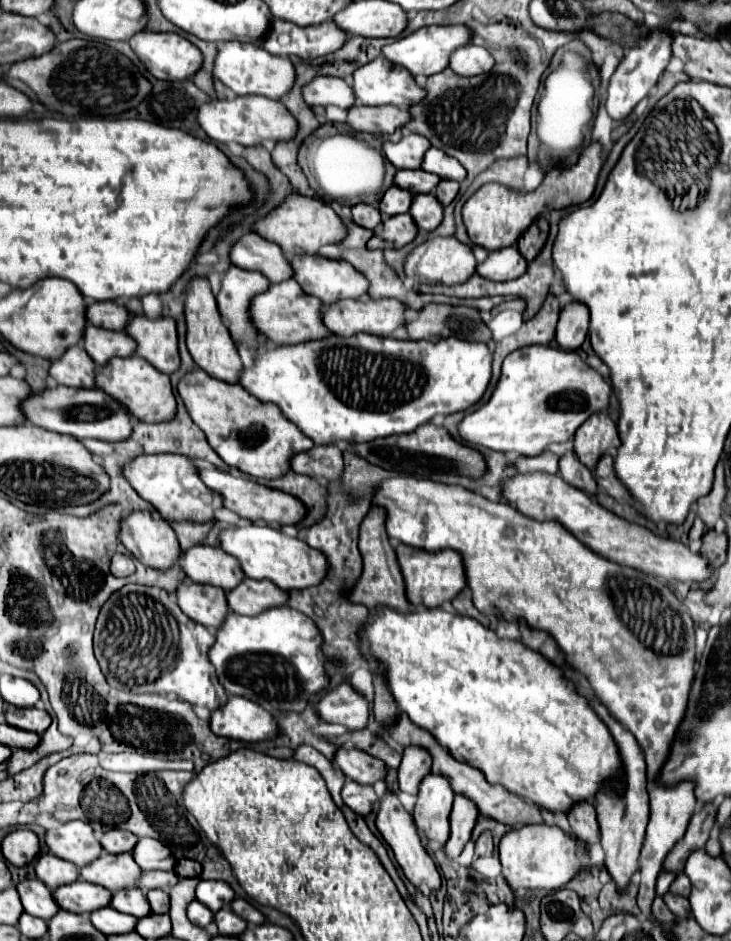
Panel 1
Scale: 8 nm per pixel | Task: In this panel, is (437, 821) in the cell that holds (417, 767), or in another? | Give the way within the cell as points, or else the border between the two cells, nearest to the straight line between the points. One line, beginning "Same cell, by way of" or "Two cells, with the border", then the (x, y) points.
Two cells, with the border (417, 796), (423, 778), (427, 777), (431, 773)

